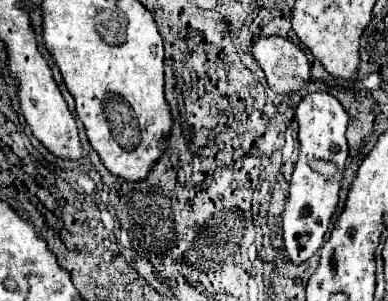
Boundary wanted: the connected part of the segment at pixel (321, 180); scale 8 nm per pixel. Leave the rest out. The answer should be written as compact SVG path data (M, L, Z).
M312 93L304 97L296 109L296 121L300 125L300 159L294 167L290 181L290 195L284 205L284 243L288 257L294 263L308 261L324 243L330 219L338 207L344 167L348 159L346 125L348 113L336 97L330 93Z

